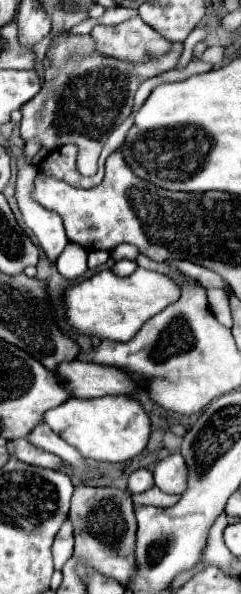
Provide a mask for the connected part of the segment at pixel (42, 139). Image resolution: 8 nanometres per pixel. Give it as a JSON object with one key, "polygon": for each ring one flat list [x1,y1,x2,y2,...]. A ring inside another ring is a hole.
{"polygon":[[56,34,46,52,50,66,46,68,42,90,20,108,22,140,38,140,40,146,50,152,72,142,78,146,78,172,82,176,94,176,106,138,132,114,134,92,138,86,152,76,176,68,182,50,182,42,172,42,168,54,160,58,148,58,144,64,132,64,96,52,96,42,90,34]]}

